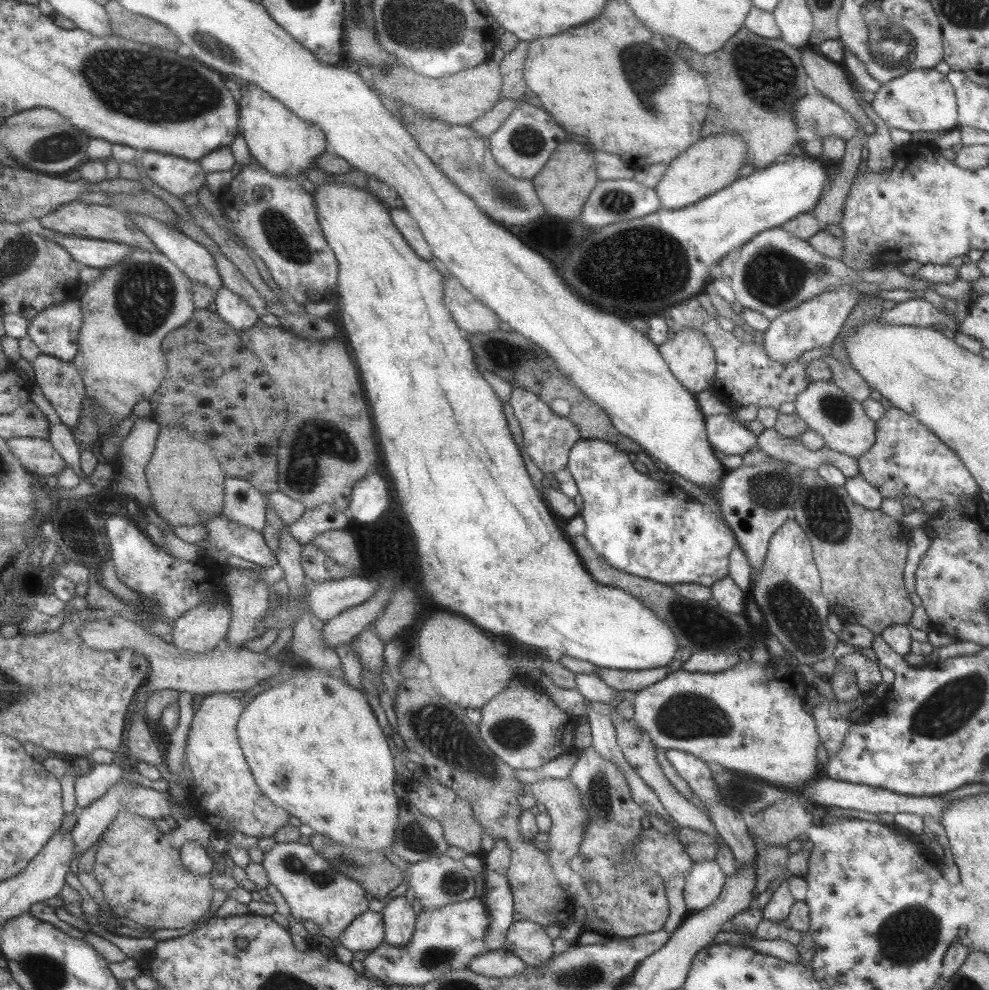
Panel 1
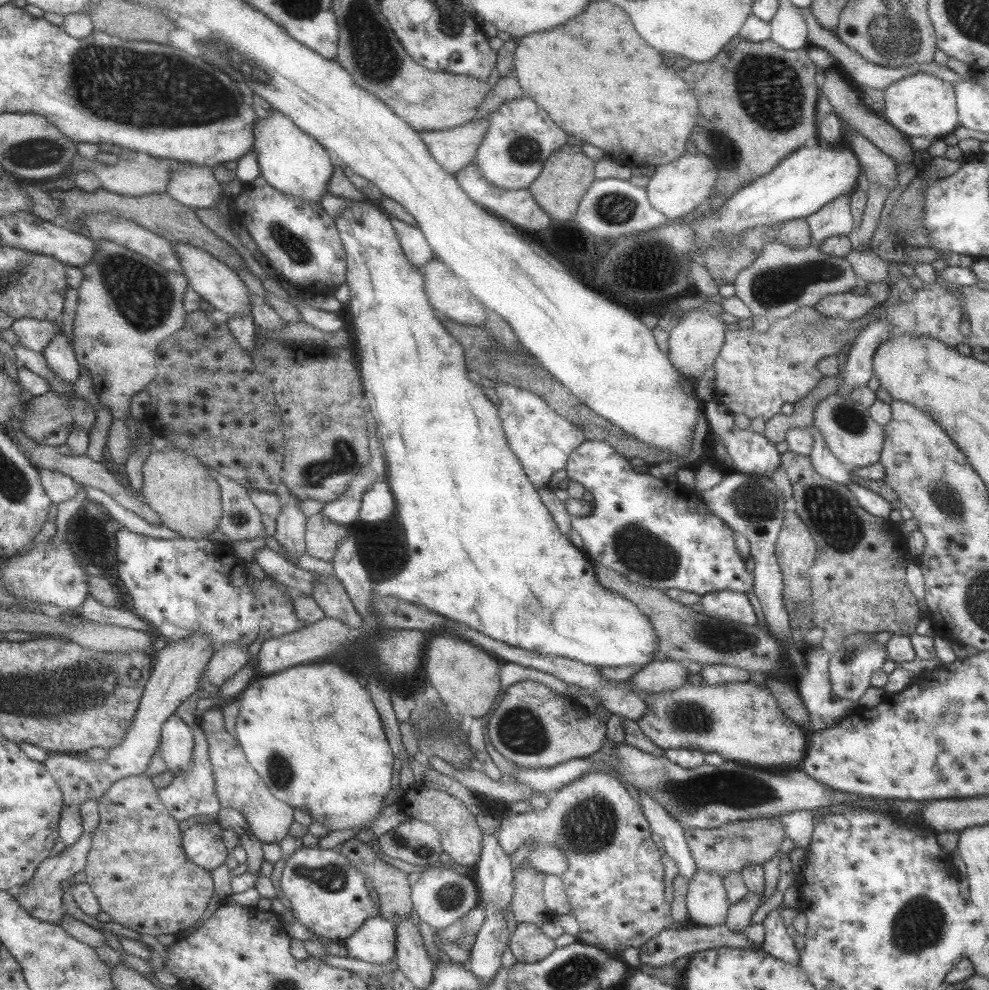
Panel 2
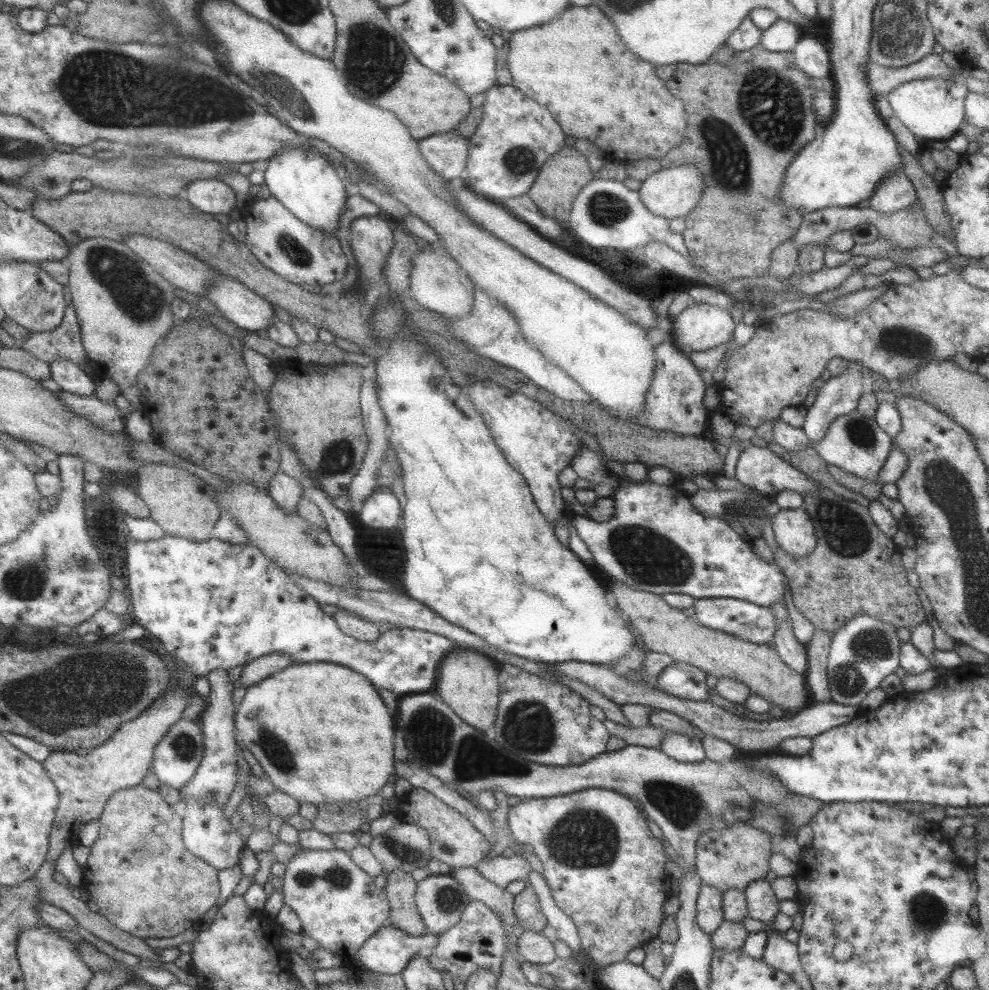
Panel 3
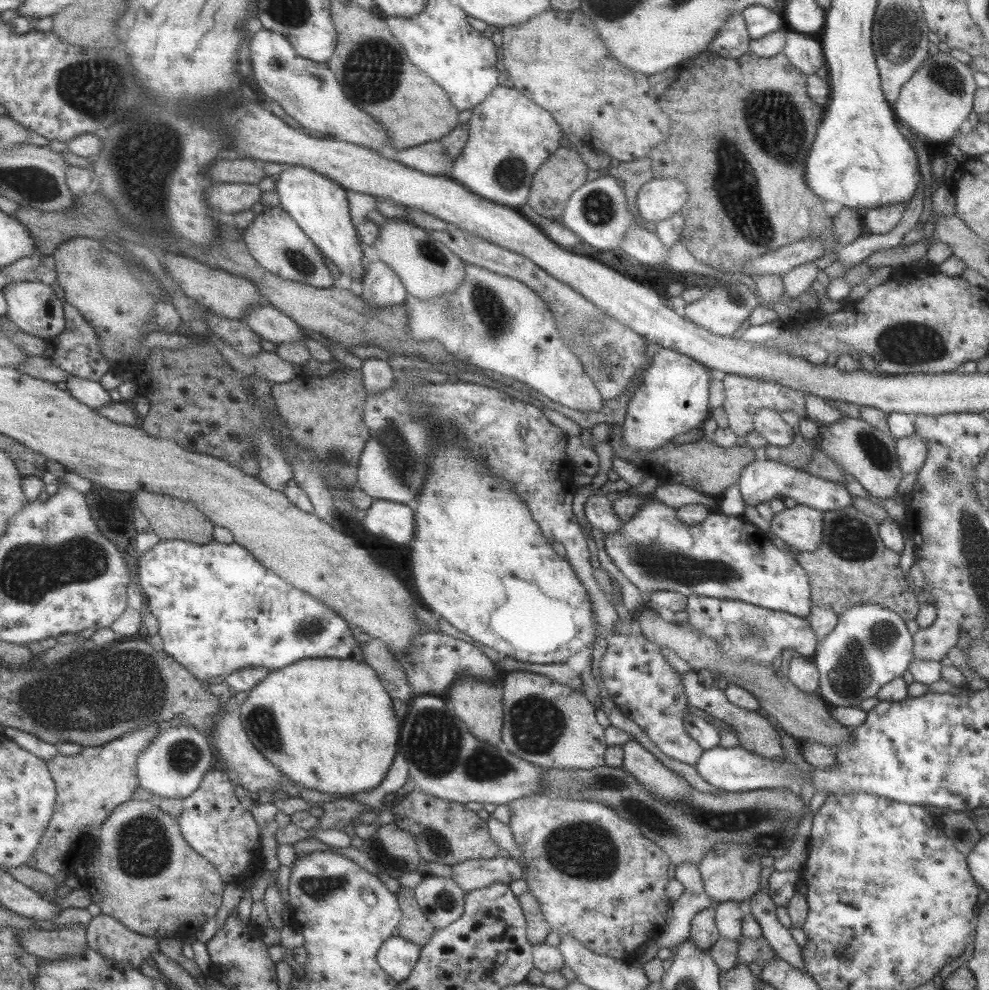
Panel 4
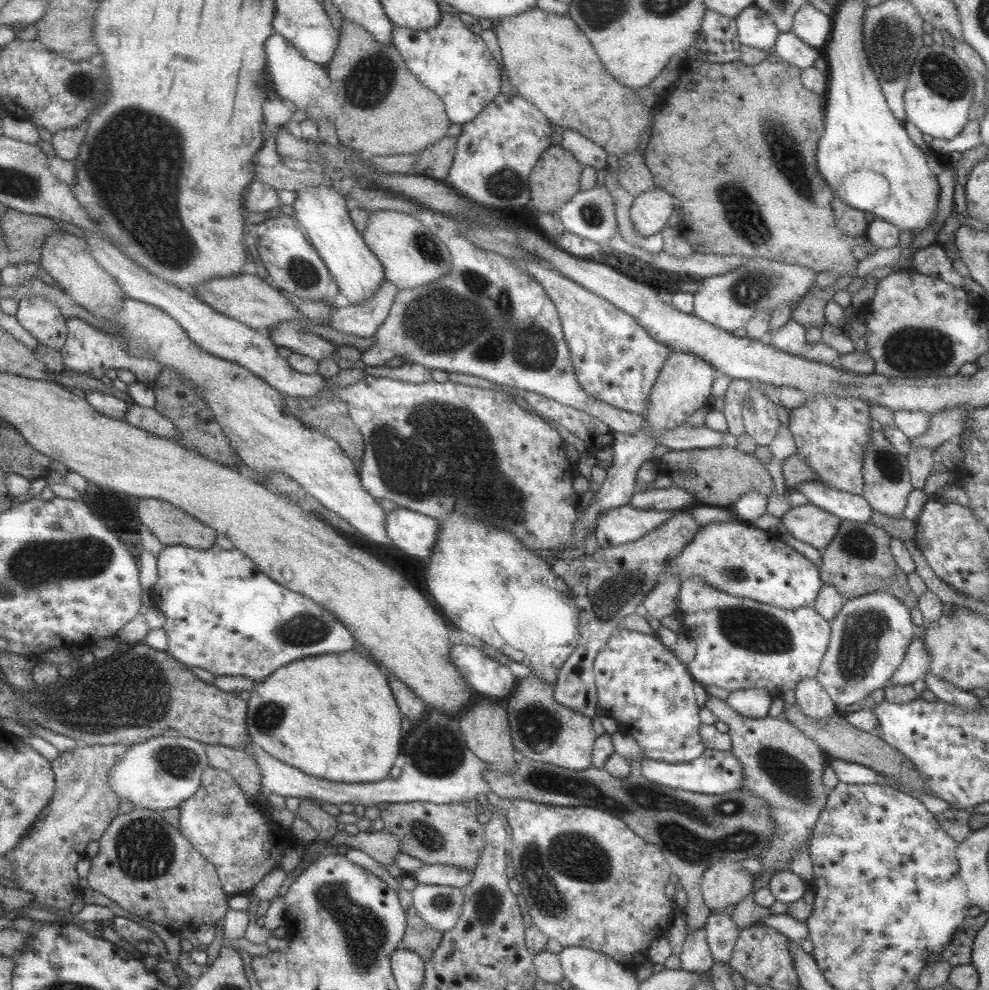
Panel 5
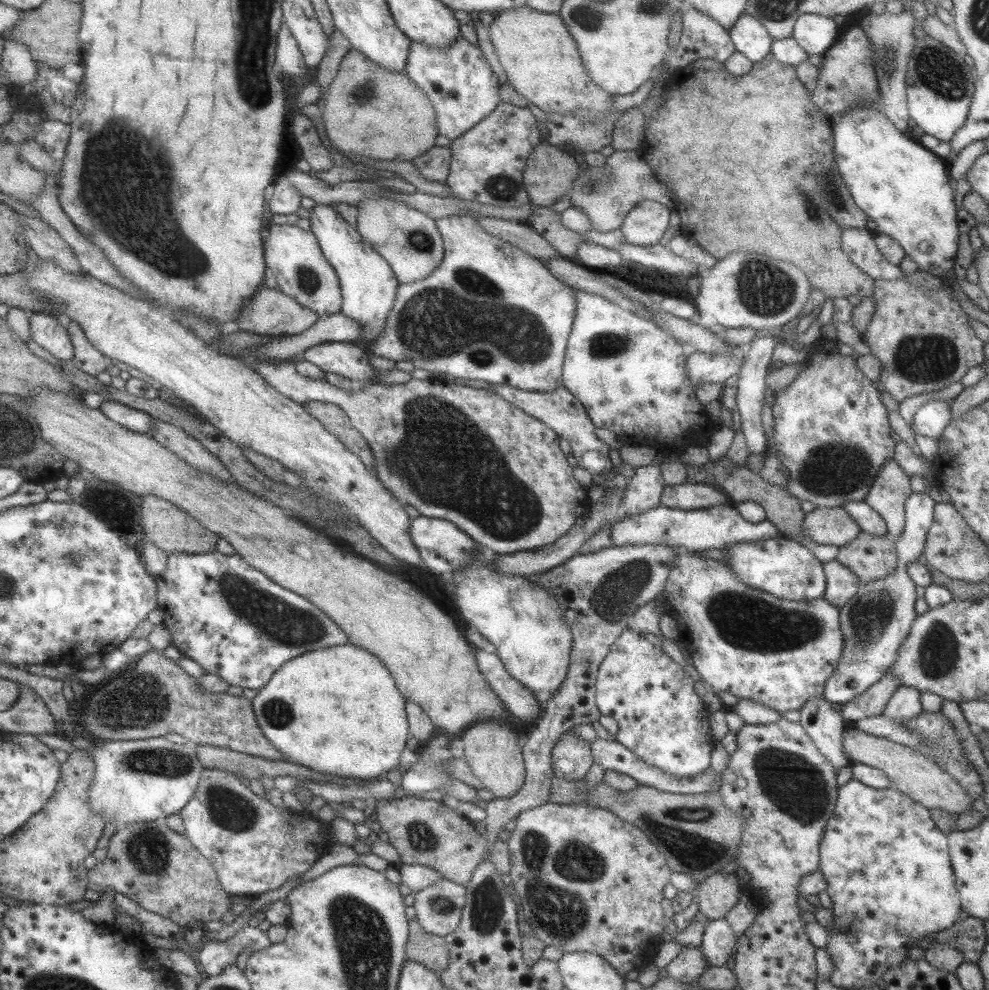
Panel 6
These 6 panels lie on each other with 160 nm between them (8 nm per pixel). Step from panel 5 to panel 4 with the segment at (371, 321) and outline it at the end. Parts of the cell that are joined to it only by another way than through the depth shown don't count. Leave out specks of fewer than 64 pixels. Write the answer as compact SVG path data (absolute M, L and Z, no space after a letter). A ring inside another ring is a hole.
M379 259L367 267L360 282L360 297L370 306L389 310L392 304L399 304L408 297L407 291L396 272Z

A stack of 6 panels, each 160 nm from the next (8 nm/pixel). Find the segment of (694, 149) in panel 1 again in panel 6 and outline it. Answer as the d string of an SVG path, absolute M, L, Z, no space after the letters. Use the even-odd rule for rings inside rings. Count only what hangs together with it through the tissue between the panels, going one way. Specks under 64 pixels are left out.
M639 202L625 215L619 228L625 242L637 246L657 244L669 222L669 212L659 202Z

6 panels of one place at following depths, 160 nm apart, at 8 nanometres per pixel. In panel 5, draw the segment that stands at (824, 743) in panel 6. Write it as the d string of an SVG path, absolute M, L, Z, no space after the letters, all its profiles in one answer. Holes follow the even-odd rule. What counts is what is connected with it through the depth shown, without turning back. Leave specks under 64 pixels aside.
M803 678L794 686L794 697L798 707L812 721L822 721L825 717L836 717L841 711L815 678Z

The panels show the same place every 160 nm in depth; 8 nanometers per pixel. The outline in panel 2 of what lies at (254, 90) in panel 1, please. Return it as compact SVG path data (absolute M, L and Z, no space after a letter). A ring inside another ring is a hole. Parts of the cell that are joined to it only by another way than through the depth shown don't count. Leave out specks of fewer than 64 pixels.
M270 107L269 116L265 118L259 118L253 126L253 142L252 151L256 152L258 167L260 175L267 181L269 186L273 187L273 190L279 190L279 194L285 194L289 198L297 198L299 202L305 202L305 204L320 204L322 196L327 193L327 182L333 167L331 167L331 160L327 157L327 151L315 141L315 138L303 134L297 126L293 125L293 122L283 116L278 110Z

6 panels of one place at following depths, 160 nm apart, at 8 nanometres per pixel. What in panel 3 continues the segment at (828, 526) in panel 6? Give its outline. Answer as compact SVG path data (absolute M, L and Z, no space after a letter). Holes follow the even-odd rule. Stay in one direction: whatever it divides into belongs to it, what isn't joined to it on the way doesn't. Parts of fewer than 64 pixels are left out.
M779 509L770 519L772 532L785 554L807 557L816 546L816 537L808 514L802 509Z

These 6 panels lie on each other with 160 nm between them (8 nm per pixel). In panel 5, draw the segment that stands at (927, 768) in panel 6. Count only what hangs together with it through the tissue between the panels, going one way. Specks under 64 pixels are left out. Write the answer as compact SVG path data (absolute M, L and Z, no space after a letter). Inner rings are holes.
M795 702L792 705L785 703L780 717L790 722L801 734L811 738L827 755L861 764L875 770L877 773L895 777L901 786L907 786L909 790L916 790L926 794L926 788L924 788L924 784L922 784L922 780L920 780L920 776L918 776L918 772L916 772L910 760L907 760L901 753L875 735L851 726L842 715L825 717L822 721L812 721L811 717L806 717L803 714L803 711Z

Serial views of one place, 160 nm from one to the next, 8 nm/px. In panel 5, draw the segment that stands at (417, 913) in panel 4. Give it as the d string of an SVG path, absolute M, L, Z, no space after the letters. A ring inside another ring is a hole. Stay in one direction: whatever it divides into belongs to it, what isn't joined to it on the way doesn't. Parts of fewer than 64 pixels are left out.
M411 906L404 910L406 916L405 932L402 934L401 946L416 952L427 960L432 950L439 944L441 933L432 929Z

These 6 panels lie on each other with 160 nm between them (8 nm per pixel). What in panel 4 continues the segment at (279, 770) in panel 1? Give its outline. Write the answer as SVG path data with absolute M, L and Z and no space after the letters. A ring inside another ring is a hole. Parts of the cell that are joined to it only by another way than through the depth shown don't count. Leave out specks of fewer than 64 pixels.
M307 658L307 660L297 660L285 668L268 672L265 679L261 680L243 700L237 704L240 709L240 721L245 730L247 738L251 744L262 754L276 770L278 770L288 782L298 788L317 790L323 794L333 794L337 796L349 797L375 788L385 778L385 773L392 763L395 746L399 740L400 720L395 719L391 697L383 689L379 676L365 662L357 662L351 659L338 658Z

